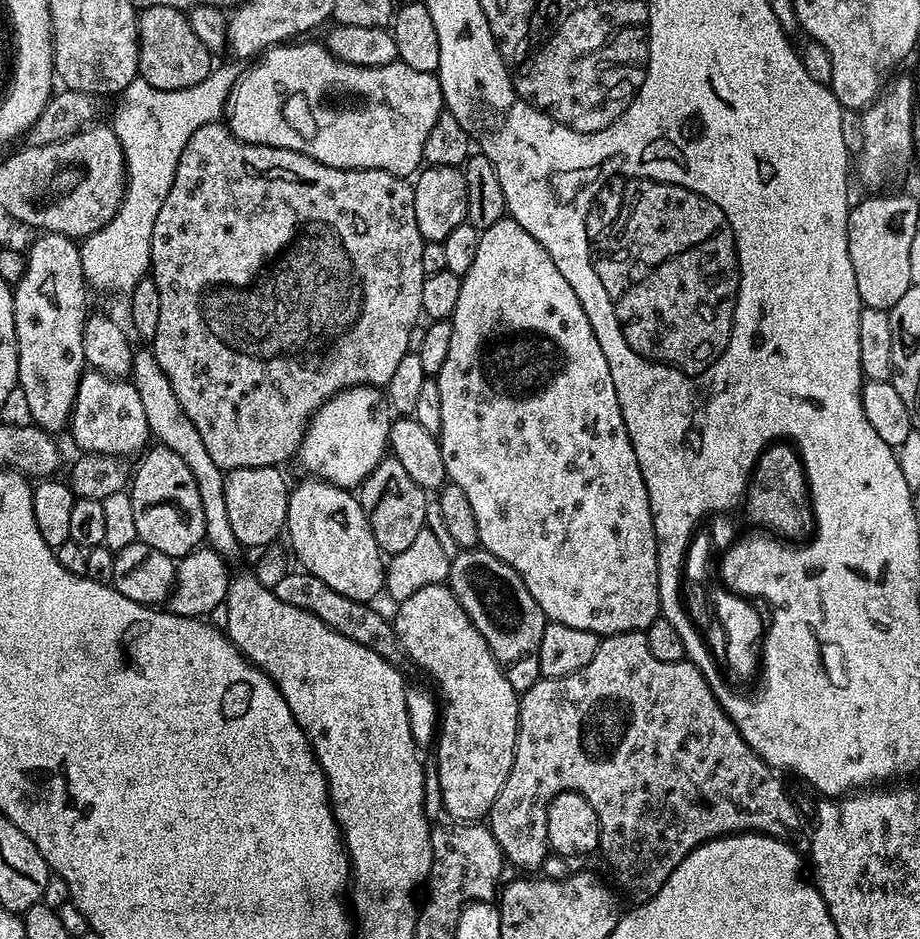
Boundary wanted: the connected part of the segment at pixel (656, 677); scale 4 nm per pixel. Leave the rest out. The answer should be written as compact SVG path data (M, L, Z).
M643 631L638 632L615 632L612 636L605 636L600 641L598 650L594 654L594 658L590 658L590 662L586 662L586 666L582 666L582 670L574 670L574 674L566 674L562 678L542 678L538 682L534 682L534 686L530 686L530 690L526 690L520 696L520 717L518 718L518 734L516 735L516 749L514 750L514 762L510 766L510 774L506 774L506 782L502 786L502 790L498 790L498 798L494 798L494 806L489 810L486 817L487 827L492 829L494 838L498 842L498 846L504 852L504 859L509 865L517 864L520 868L536 868L543 869L544 860L550 855L548 846L548 835L546 834L546 814L550 802L558 794L563 792L577 792L582 794L582 798L586 798L586 802L590 802L590 806L594 806L594 814L598 814L598 822L600 823L600 847L599 851L604 852L604 856L608 859L608 864L612 867L612 872L616 875L616 880L633 896L633 901L643 902L648 900L654 894L658 894L658 890L662 890L662 886L666 882L666 878L670 878L670 874L674 874L677 866L683 862L691 852L699 846L705 844L707 840L716 840L720 836L730 836L733 832L760 832L764 836L777 836L780 840L791 841L792 836L805 835L806 824L800 821L800 812L796 809L794 801L788 797L788 792L784 789L784 784L779 780L777 773L770 765L758 755L754 749L746 742L746 738L742 738L742 734L738 734L738 726L734 726L734 722L722 710L722 706L714 698L714 694L710 690L710 686L706 682L706 678L700 673L695 664L691 660L685 658L678 662L658 662L658 658L654 658L654 654L650 654L650 646L648 645L647 635Z

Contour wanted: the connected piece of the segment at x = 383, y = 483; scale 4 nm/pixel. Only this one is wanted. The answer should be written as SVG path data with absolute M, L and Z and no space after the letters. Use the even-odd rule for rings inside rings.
M385 455L384 459L374 466L374 470L366 477L358 489L358 499L368 516L370 530L374 534L374 542L378 542L381 553L389 557L402 554L414 543L414 537L426 526L426 510L430 503L429 493L406 474L402 462L398 462L392 455Z

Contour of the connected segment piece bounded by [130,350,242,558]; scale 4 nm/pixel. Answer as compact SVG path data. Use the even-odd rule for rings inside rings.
M150 350L137 351L132 357L130 379L138 390L138 398L142 398L142 410L146 414L146 426L151 439L159 447L174 450L186 466L190 466L190 474L194 474L194 482L198 482L198 498L202 498L204 511L204 538L207 547L213 548L225 558L232 558L242 546L234 538L234 529L230 527L230 518L226 515L226 490L224 489L225 471L219 468L210 458L206 445L194 427L194 422L186 418L186 410L182 410L182 402L174 394L174 386L170 386L170 378L162 374L162 366L158 366L158 358Z

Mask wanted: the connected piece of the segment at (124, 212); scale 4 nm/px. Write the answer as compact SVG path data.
M216 66L209 76L198 82L198 86L186 86L186 90L158 90L137 78L130 82L130 86L126 86L124 92L119 93L115 101L116 113L110 119L110 127L114 130L124 155L124 197L107 226L79 241L84 279L93 289L128 294L138 281L149 275L154 222L158 219L158 210L162 210L162 202L166 202L166 194L170 194L170 186L174 186L174 170L178 170L178 158L182 158L182 150L186 150L186 142L190 142L190 134L194 134L194 130L219 121L225 115L228 97L231 96L237 79L238 72L234 69Z

